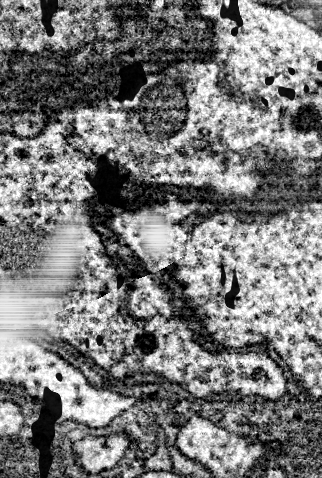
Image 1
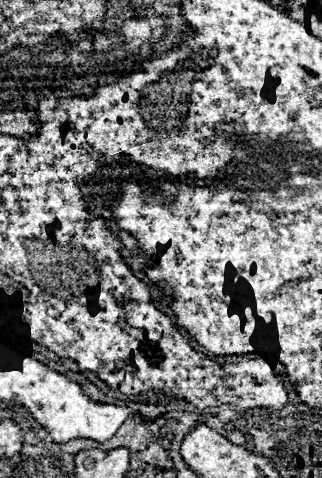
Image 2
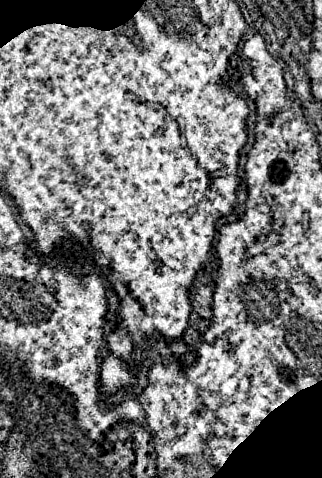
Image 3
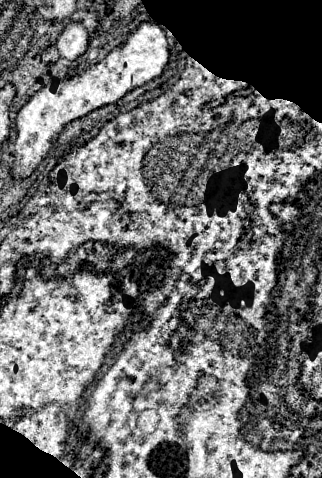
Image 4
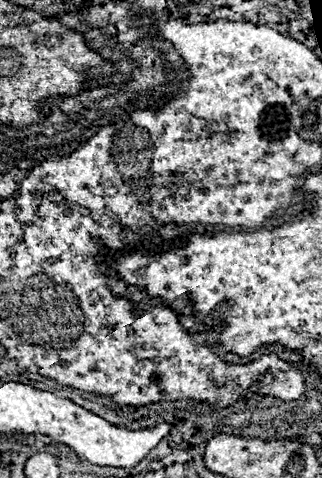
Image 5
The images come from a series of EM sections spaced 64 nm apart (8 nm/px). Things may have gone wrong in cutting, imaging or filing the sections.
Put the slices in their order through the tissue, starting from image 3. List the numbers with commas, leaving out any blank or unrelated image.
3, 2, 1, 5, 4

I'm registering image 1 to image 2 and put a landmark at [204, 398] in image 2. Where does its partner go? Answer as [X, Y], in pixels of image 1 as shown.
[199, 392]

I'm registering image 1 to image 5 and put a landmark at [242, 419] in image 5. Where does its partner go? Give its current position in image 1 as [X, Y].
[224, 403]

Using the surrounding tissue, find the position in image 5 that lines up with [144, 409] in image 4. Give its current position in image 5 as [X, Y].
[252, 179]

